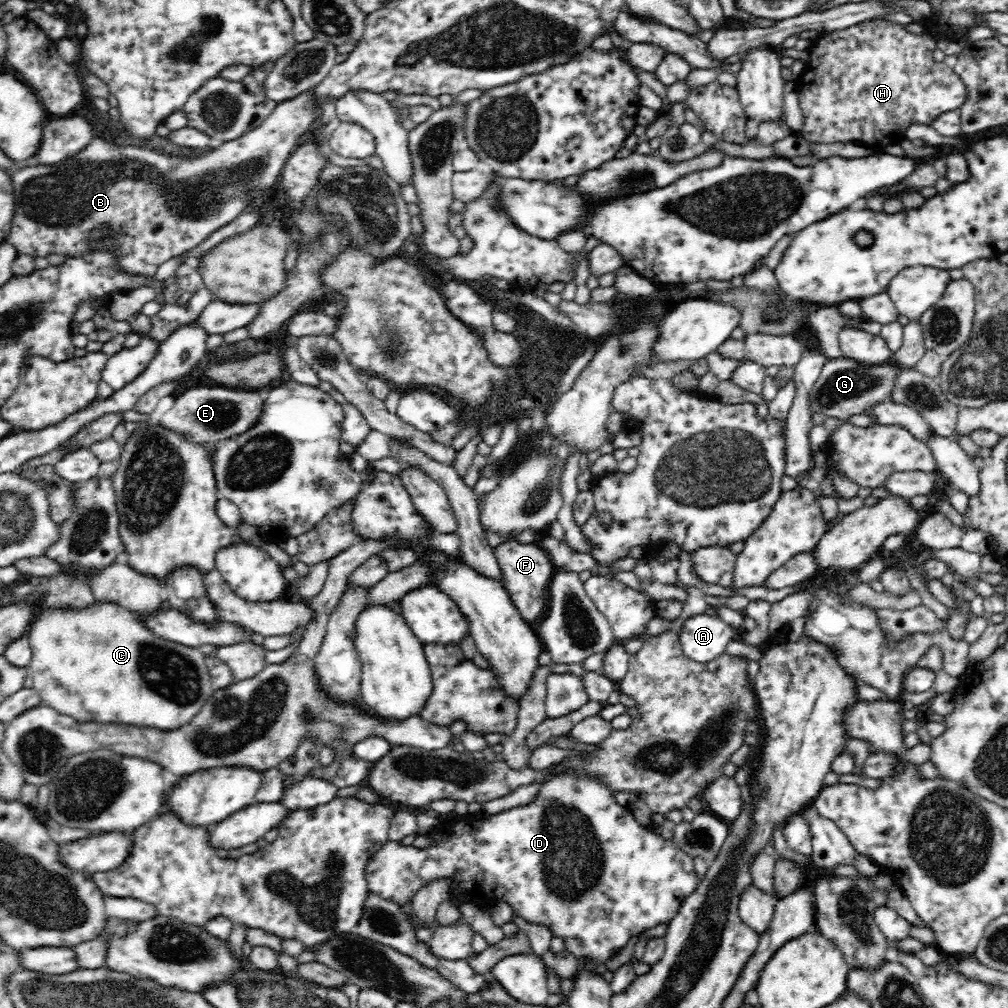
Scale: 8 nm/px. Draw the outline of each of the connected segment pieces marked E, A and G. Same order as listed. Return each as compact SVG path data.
M192 388L175 396L175 405L164 413L159 424L189 436L193 442L213 448L218 441L231 439L250 430L262 412L264 401L258 389L240 392L228 388Z
M707 613L696 614L686 618L679 634L679 645L683 654L696 662L710 662L722 655L729 642L736 640L739 630L724 623L720 617Z
M844 356L830 359L822 367L814 386L808 390L808 398L806 398L808 407L813 413L824 414L826 418L842 420L847 420L854 414L871 412L878 403L891 400L891 394L901 370L902 367L893 362L864 365Z

